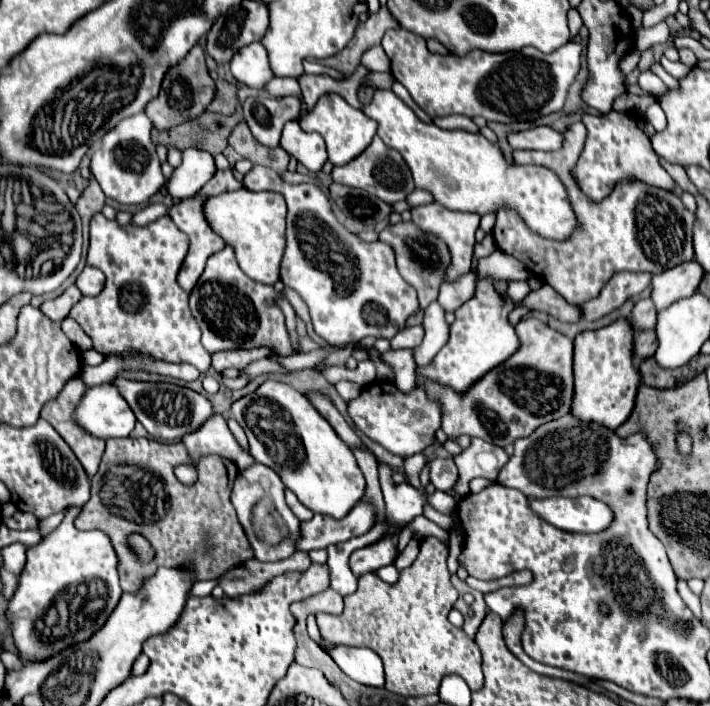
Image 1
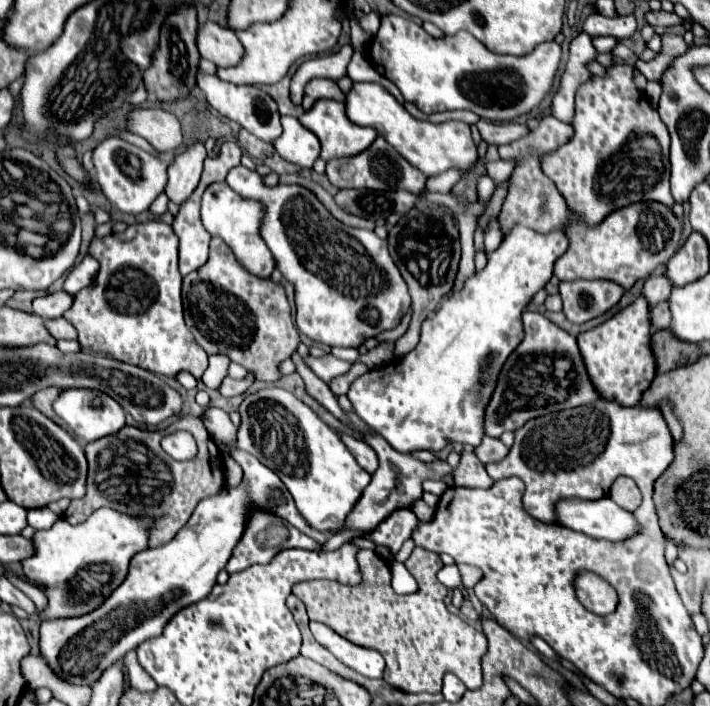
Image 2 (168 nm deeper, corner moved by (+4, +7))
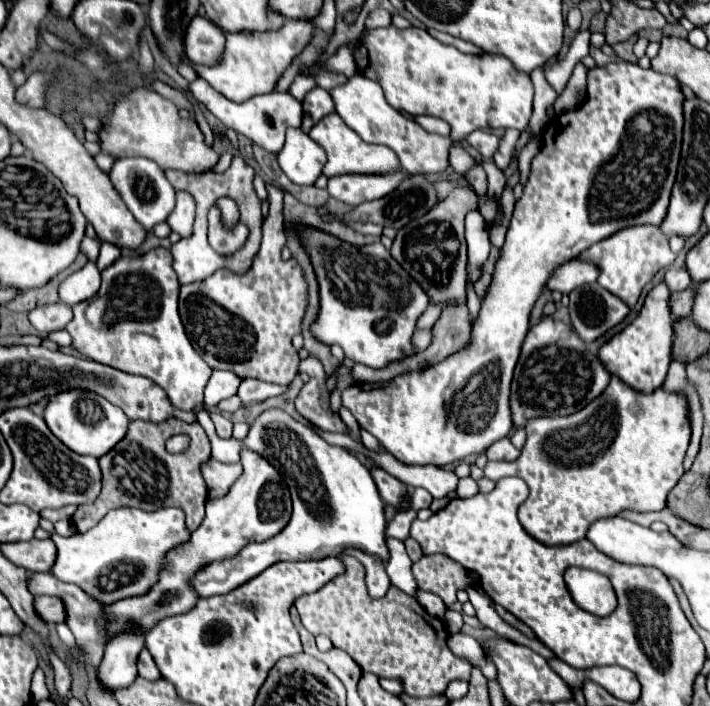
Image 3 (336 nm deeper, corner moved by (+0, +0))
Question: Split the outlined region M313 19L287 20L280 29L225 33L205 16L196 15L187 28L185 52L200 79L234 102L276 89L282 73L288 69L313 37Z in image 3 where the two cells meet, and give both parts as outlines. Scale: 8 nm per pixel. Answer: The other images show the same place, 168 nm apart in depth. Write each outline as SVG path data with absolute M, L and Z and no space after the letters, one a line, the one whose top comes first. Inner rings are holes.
M196 15L185 37L187 61L191 65L217 66L225 52L226 35L207 17Z
M313 19L287 20L280 29L227 33L225 52L217 66L193 65L200 79L234 102L245 102L254 96L276 89L282 73L288 69L313 37Z

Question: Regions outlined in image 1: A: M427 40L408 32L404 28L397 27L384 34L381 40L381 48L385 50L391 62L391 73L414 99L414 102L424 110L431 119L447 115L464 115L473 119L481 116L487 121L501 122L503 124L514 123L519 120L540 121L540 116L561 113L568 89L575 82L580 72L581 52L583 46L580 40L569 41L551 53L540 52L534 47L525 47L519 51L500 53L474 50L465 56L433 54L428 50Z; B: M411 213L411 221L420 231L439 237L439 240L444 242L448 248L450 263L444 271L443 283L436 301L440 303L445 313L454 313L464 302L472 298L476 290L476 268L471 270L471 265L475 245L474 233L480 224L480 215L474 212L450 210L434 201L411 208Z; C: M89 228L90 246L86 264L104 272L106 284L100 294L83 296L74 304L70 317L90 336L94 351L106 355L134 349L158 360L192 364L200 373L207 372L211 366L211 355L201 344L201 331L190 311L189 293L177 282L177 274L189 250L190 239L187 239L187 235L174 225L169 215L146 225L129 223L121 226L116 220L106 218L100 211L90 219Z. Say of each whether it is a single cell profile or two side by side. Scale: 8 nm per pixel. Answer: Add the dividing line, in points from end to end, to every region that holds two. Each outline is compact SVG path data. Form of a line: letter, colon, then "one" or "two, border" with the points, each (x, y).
A: one
B: two, border (471, 270), (453, 281), (445, 281), (443, 283)
C: one

